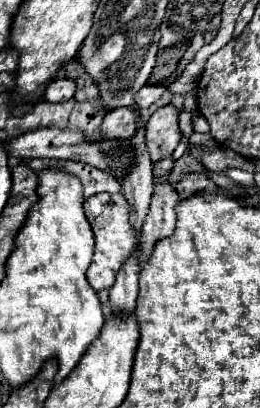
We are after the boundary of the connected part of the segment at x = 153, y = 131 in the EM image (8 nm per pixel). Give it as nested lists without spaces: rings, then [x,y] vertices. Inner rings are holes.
[[[173,104],[159,108],[147,120],[145,136],[147,136],[147,148],[153,162],[173,154],[173,150],[177,148],[183,136],[179,130],[179,112],[173,108]]]

